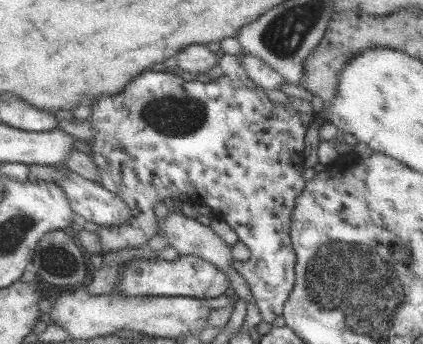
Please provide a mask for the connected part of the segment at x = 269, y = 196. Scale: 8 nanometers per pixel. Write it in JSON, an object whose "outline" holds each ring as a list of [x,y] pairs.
{"outline":[[[220,53],[219,66],[225,74],[222,77],[214,78],[214,81],[206,83],[184,80],[184,78],[177,76],[176,72],[170,72],[170,70],[163,70],[161,72],[144,71],[132,79],[132,82],[128,83],[126,90],[115,95],[104,95],[100,99],[94,99],[89,102],[91,104],[91,116],[88,119],[96,126],[96,132],[98,133],[88,144],[92,149],[93,158],[96,160],[96,164],[98,164],[98,170],[102,174],[102,185],[122,198],[131,209],[132,214],[132,219],[128,223],[111,227],[100,226],[96,232],[99,234],[105,253],[124,250],[124,248],[143,247],[158,235],[159,224],[158,220],[156,220],[154,208],[156,208],[158,202],[163,202],[164,198],[169,197],[177,202],[180,194],[186,194],[193,203],[209,205],[214,212],[215,218],[225,221],[235,231],[239,241],[249,247],[251,251],[250,260],[247,260],[247,263],[237,262],[235,270],[251,287],[252,293],[254,293],[255,304],[260,310],[262,320],[268,322],[268,324],[273,324],[274,320],[284,314],[286,302],[290,298],[290,292],[294,291],[296,287],[296,266],[299,260],[296,255],[291,231],[293,228],[295,206],[307,184],[307,181],[304,180],[304,170],[306,170],[306,156],[304,156],[306,132],[308,132],[310,124],[316,122],[317,119],[314,119],[314,106],[312,106],[311,101],[295,97],[290,97],[286,103],[276,103],[273,101],[268,96],[267,91],[258,84],[255,84],[251,77],[248,76],[248,70],[244,68],[240,56]]]}

